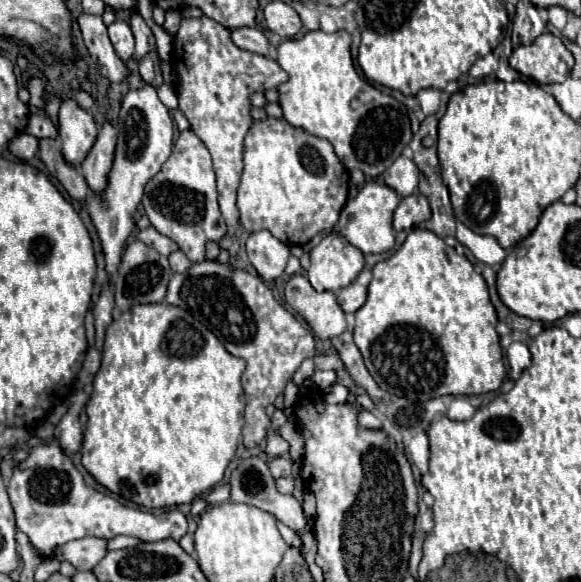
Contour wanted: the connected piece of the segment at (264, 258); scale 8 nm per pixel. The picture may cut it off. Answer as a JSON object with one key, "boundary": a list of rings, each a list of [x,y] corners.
{"boundary":[[[253,232],[247,238],[247,256],[265,282],[279,278],[289,260],[289,246],[281,244],[271,232]]]}

